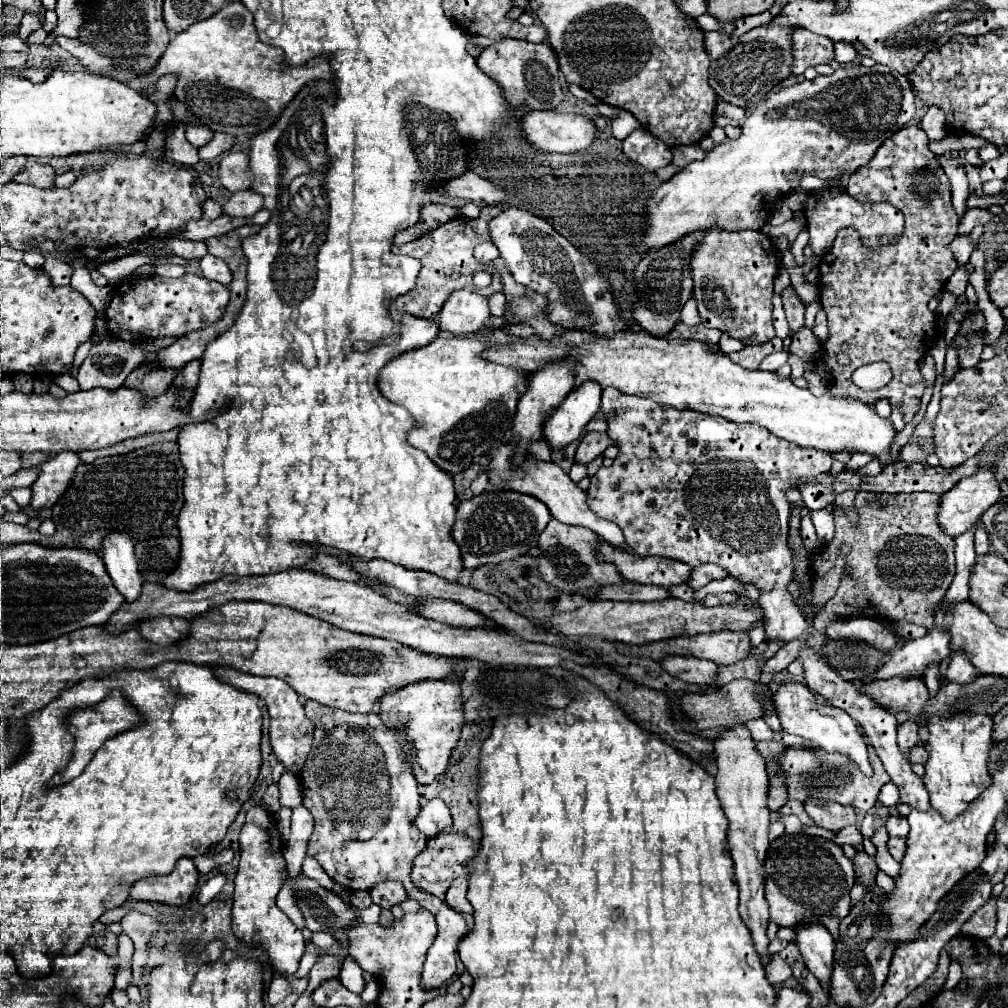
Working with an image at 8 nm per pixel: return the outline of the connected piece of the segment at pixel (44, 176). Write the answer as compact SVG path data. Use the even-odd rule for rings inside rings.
M28 162L22 172L14 176L14 182L22 184L32 184L36 188L50 188L54 184L56 172L48 164L38 164L38 162Z

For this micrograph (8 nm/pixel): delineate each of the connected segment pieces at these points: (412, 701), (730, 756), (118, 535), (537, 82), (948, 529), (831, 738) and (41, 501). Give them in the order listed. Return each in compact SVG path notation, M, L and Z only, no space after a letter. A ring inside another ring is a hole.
M450 672L446 678L438 680L418 680L396 692L388 692L380 698L382 720L392 728L408 728L408 740L414 748L412 768L420 784L430 784L446 772L452 748L456 746L462 726L464 726L464 706L460 678Z
M744 724L732 726L728 732L718 736L716 748L716 788L722 810L730 822L728 826L728 844L730 854L734 860L734 876L740 886L740 916L744 924L752 932L754 946L758 954L766 960L768 958L768 944L766 926L768 926L768 902L764 896L764 860L768 852L768 806L766 806L766 792L768 792L768 778L766 778L766 764L764 758L756 752L756 744L750 738L750 732Z
M110 532L104 540L102 560L116 590L126 598L126 602L134 602L142 592L142 576L138 572L130 536L124 532Z
M500 38L492 46L482 48L478 56L478 68L496 80L508 102L516 108L530 108L530 110L556 110L564 98L560 88L560 68L554 50L546 44L532 44L514 38Z
M988 468L988 470L978 470L976 474L960 480L960 484L956 484L956 488L952 488L950 492L946 492L942 496L942 502L940 502L940 514L938 514L938 522L942 526L942 530L950 536L960 536L964 534L968 528L976 526L982 518L982 514L992 506L996 504L996 500L1000 498L1000 484L996 480L996 472L994 468Z
M782 682L774 694L774 710L782 722L782 728L788 734L802 736L816 744L818 748L826 752L838 752L848 756L862 774L872 776L872 764L870 764L870 754L868 754L868 744L862 728L844 712L842 708L830 706L830 704L820 704L814 698L814 692L806 688L802 682Z
M58 452L38 466L38 478L31 486L32 510L51 508L68 488L80 458L76 452Z

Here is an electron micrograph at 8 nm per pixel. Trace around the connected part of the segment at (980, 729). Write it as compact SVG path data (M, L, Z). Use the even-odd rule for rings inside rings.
M954 714L950 718L932 716L926 722L930 732L926 750L926 774L924 784L930 792L930 804L938 810L946 820L956 818L966 810L966 806L976 800L984 788L990 786L990 774L986 768L988 748L992 742L994 718L988 714Z

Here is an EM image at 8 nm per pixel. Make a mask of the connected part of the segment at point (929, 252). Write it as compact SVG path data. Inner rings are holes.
M906 126L906 128L898 130L892 138L888 138L888 140L880 146L880 148L876 150L876 154L872 156L872 160L870 160L864 168L858 168L858 170L850 176L850 182L848 182L846 190L848 190L848 194L854 196L856 200L866 200L866 202L890 202L892 206L896 206L896 208L904 214L906 228L904 228L902 238L900 238L894 246L886 246L886 248L882 248L882 250L878 250L878 252L866 250L861 244L860 235L856 234L852 228L844 228L838 232L832 250L830 250L828 254L824 254L822 260L820 260L820 266L818 266L818 270L820 270L820 304L822 304L822 308L824 308L826 316L828 316L828 330L830 330L830 338L828 338L828 342L824 344L824 360L828 362L830 370L832 370L832 376L834 376L834 382L832 382L832 386L830 386L830 392L832 392L832 396L850 396L850 398L860 400L860 402L864 402L864 404L874 404L878 398L888 398L892 406L900 406L900 408L904 410L906 422L910 422L912 416L914 416L914 412L918 410L920 396L923 395L926 387L925 383L922 381L920 358L926 356L926 354L930 352L930 348L934 346L934 336L936 336L936 322L938 322L938 316L936 316L934 312L928 310L928 302L930 302L930 298L932 298L936 292L940 292L940 290L944 288L944 284L948 282L948 278L950 278L950 276L954 274L954 270L958 268L958 262L954 260L954 254L952 254L952 250L950 250L950 242L954 240L956 230L958 230L958 216L954 214L952 200L950 200L950 180L948 180L948 176L944 174L942 166L938 164L938 156L928 148L928 136L926 136L926 132L924 132L922 128L918 128L918 126ZM838 354L846 354L846 356L850 358L850 364L848 364L848 366L838 364L838 362L836 362L836 356L838 356ZM880 360L886 362L886 364L890 366L890 370L892 370L892 374L894 374L892 382L886 384L886 386L882 388L880 394L874 394L874 390L868 392L868 390L860 390L858 386L854 386L854 382L852 382L852 372L854 372L856 368L864 366L864 364L872 364L872 362L880 362Z

